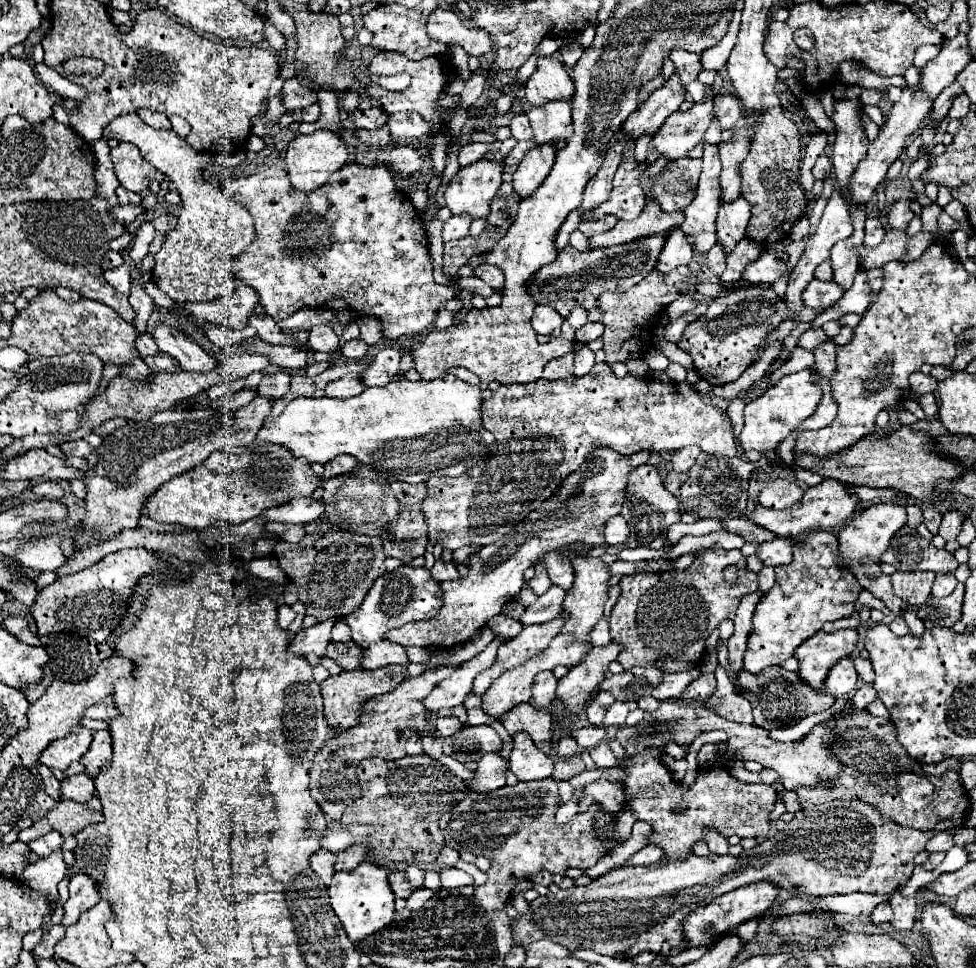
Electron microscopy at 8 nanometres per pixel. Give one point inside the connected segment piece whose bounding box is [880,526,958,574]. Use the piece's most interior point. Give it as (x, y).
(908, 551)

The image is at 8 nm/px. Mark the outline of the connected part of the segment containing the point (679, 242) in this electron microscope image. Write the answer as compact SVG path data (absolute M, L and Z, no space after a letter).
M674 228L666 238L666 244L664 244L658 264L656 264L656 270L666 274L682 264L688 264L692 260L692 256L694 256L694 252L686 240L686 234L682 234L680 228Z

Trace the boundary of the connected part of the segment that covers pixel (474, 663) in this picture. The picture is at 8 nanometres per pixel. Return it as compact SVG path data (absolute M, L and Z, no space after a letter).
M502 638L492 640L484 648L484 652L480 652L472 660L464 662L462 666L458 666L454 674L450 674L438 686L434 686L434 690L430 692L430 696L424 698L426 710L440 710L440 708L452 708L452 706L462 704L464 698L466 698L466 694L472 690L472 682L474 682L476 674L480 674L482 670L486 670L486 668L490 668L494 664L498 646L502 642L504 642Z

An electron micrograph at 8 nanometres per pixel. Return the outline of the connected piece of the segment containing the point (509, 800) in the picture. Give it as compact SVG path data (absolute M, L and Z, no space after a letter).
M552 778L518 782L516 786L504 786L490 794L468 794L458 806L452 806L440 818L440 830L446 838L446 846L458 852L472 852L490 860L488 882L474 890L478 906L468 910L484 910L494 926L496 943L512 944L512 920L506 914L506 900L510 890L520 878L532 878L538 870L562 874L566 868L592 868L602 858L602 842L596 838L598 826L594 824L598 803L593 803L585 813L578 813L566 824L556 824L554 816L562 804L558 794L558 782Z

